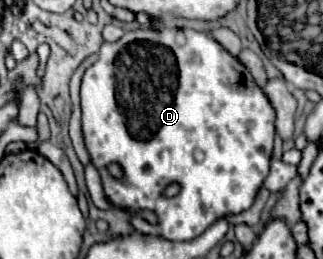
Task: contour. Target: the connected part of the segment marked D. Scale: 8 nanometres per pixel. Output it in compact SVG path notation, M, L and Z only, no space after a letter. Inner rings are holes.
M166 27L160 31L152 31L152 29L128 31L116 43L104 43L100 47L98 61L92 67L88 67L84 77L82 77L80 99L82 99L84 143L86 143L86 149L92 157L94 167L98 169L98 173L102 177L104 193L110 199L112 207L124 209L124 211L148 209L148 211L154 211L160 219L158 225L148 225L144 219L132 215L130 225L134 227L134 231L138 231L142 235L154 235L154 237L162 237L168 241L192 241L198 235L202 235L212 223L216 223L220 217L228 217L228 215L236 215L236 213L246 211L254 203L258 189L262 187L262 183L268 177L270 157L272 157L272 141L276 135L276 131L274 131L274 109L272 109L268 97L262 93L262 89L254 83L250 71L236 57L230 57L230 53L226 53L226 49L222 49L222 45L218 41L214 41L212 35L206 35L206 33L200 33L194 29L166 29ZM110 163L118 163L122 167L124 175L120 179L110 175L110 171L108 171ZM172 181L180 183L180 193L176 197L166 197L164 189Z

